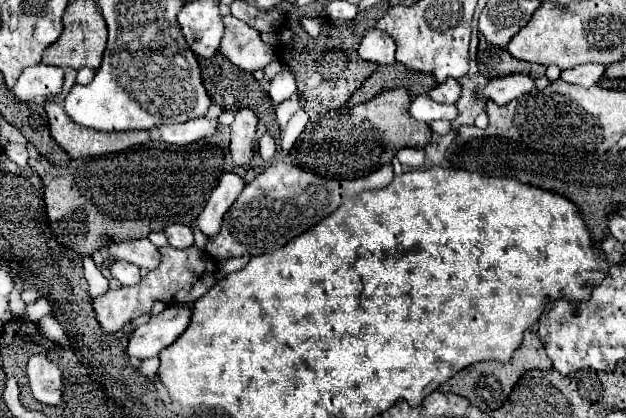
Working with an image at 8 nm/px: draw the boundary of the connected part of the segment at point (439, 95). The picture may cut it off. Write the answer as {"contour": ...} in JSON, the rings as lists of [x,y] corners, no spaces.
{"contour":[[[448,78],[446,82],[438,84],[436,88],[432,88],[428,92],[428,96],[436,102],[444,102],[444,104],[456,104],[456,100],[460,98],[460,84],[454,78]]]}

